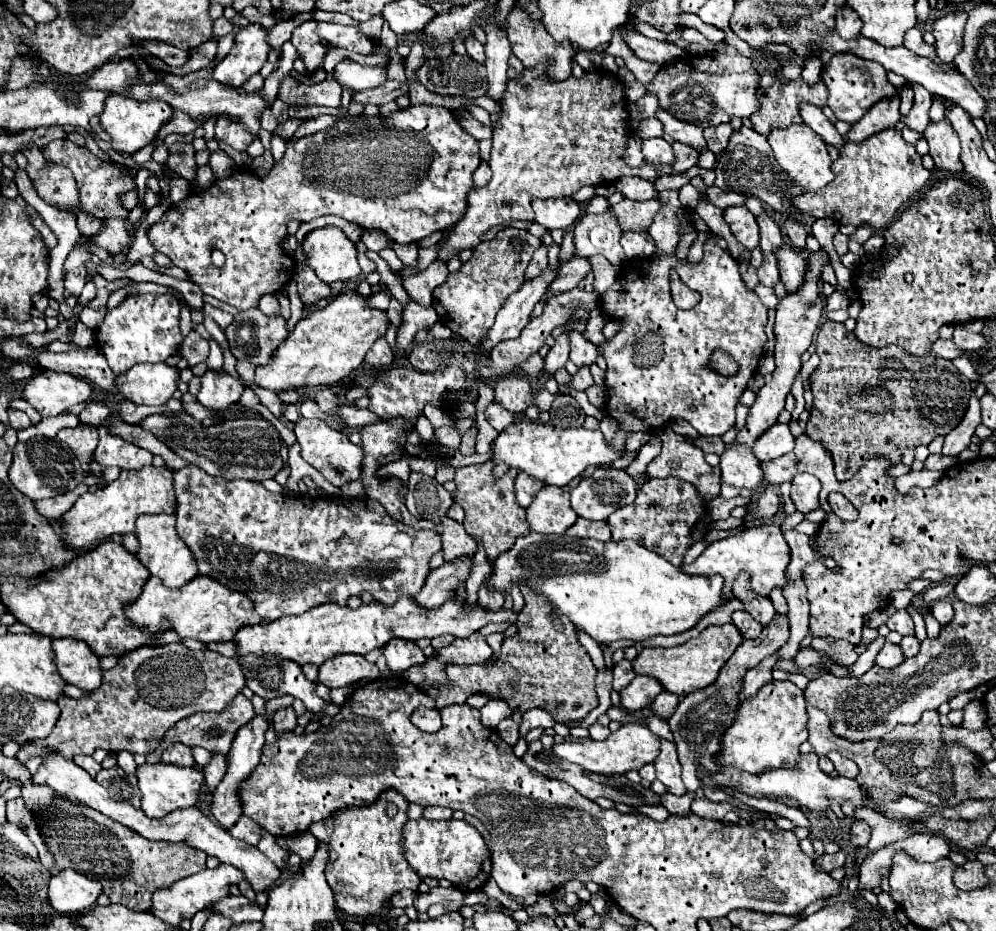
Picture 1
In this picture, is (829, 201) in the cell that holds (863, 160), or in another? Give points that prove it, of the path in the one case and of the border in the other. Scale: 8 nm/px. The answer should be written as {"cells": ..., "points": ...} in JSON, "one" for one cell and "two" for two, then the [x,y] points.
{"cells":"one","points":[[842,177]]}

